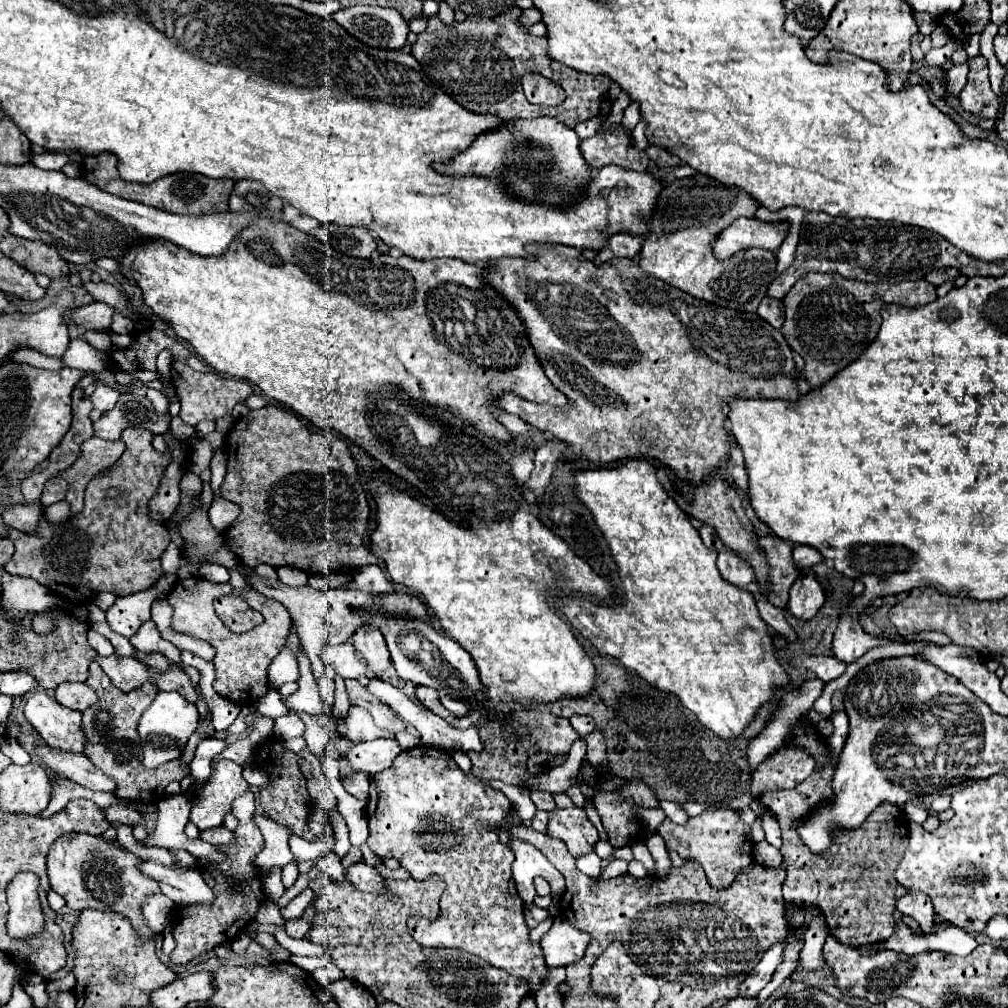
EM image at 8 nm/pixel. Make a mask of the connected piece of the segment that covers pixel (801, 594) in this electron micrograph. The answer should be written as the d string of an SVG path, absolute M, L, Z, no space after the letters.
M802 571L802 575L794 581L790 589L790 599L788 599L788 609L796 617L810 619L816 615L816 611L824 603L824 589L818 583L816 575L812 571Z

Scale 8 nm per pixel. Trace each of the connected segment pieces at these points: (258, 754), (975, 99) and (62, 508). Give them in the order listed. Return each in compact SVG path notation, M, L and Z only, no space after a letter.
M270 735L262 743L258 743L254 751L254 765L262 769L264 773L270 775L272 783L260 791L260 803L270 819L274 819L280 825L286 825L294 831L294 835L304 837L306 841L316 841L316 835L308 827L308 817L310 817L310 804L312 799L308 795L307 780L298 769L296 755L292 751L286 751L282 747L282 739Z
M982 55L970 59L968 83L960 93L960 101L964 111L968 113L974 113L978 117L996 117L998 103L996 103L996 95L990 89L988 67Z
M59 501L45 509L46 519L53 525L66 522L70 517L70 507L64 501Z

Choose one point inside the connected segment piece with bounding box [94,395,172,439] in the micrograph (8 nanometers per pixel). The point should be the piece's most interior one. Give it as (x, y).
(131, 411)

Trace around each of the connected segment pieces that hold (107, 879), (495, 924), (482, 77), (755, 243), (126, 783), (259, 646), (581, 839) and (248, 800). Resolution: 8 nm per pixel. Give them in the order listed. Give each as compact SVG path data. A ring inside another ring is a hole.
M66 833L50 845L46 855L48 859L48 879L50 887L64 897L66 907L78 909L98 909L98 911L114 911L122 913L136 925L136 931L142 939L154 937L154 933L146 927L140 903L146 893L158 891L158 885L152 877L140 871L140 859L116 845L116 841L108 841L104 837L96 837L90 833Z
M420 745L420 747L414 747L414 749L410 749L410 751L402 751L402 753L396 757L396 761L392 763L390 769L386 769L386 771L376 773L376 775L370 777L370 797L368 797L368 805L366 805L366 817L368 817L368 827L370 827L368 847L370 847L378 857L382 857L382 859L388 859L388 857L398 859L400 865L402 865L406 871L410 871L410 875L412 875L414 879L424 879L424 877L430 877L430 875L438 875L438 877L444 881L446 889L444 889L444 893L442 893L442 897L440 897L440 911L442 911L442 913L440 913L438 921L432 922L424 917L411 917L407 921L409 932L412 933L412 937L414 937L420 945L424 945L424 947L456 947L456 949L460 949L460 951L478 955L482 961L494 965L494 967L502 967L502 969L506 969L506 971L508 971L510 975L514 975L514 977L520 977L522 981L528 983L530 991L536 993L536 991L540 991L540 989L544 987L544 979L546 979L548 967L544 965L544 957L540 957L540 947L538 947L538 945L532 945L532 943L528 941L528 925L526 925L526 921L524 921L524 901L518 897L516 885L514 885L514 881L512 881L512 861L514 861L514 853L498 841L498 833L496 833L496 831L486 829L486 827L490 827L490 825L498 825L498 823L500 823L500 817L504 817L504 811L506 811L508 807L510 807L510 801L508 801L500 791L496 791L496 789L492 789L492 787L488 787L488 785L482 785L482 783L476 783L476 781L468 779L468 777L458 769L458 765L454 763L454 759L452 759L450 753L444 753L442 749L436 749L436 747ZM402 759L408 761L406 767L402 765ZM438 823L446 823L446 825L450 827L450 833L452 833L452 837L456 839L454 845L444 845L444 847L436 847L436 849L434 849L434 847L428 847L428 845L420 845L420 833L432 831Z
M512 7L508 13L500 17L482 17L482 15L468 15L462 23L452 23L444 25L438 15L428 17L428 27L418 33L418 41L412 45L412 55L420 61L424 73L440 87L444 89L454 101L464 105L466 109L474 113L496 113L498 117L504 119L534 119L534 117L556 117L568 127L574 127L590 117L594 117L600 111L602 103L602 93L610 87L612 81L604 75L588 75L588 73L576 73L576 69L568 69L566 65L560 65L558 61L548 57L548 39L546 37L534 37L528 33L528 27L520 23L522 9ZM536 71L548 79L554 79L556 83L562 85L566 91L564 103L556 107L542 107L542 105L532 105L526 95L522 93L520 79L524 73Z
M738 217L730 229L724 229L714 245L712 253L716 259L728 259L730 253L736 253L746 247L760 247L766 251L776 253L788 235L788 223L786 221L776 221L776 223L764 223L760 219L752 217Z
M92 661L92 665L90 665L90 677L86 683L90 683L90 687L96 689L100 699L96 705L88 707L82 715L82 727L84 727L84 735L86 735L84 755L100 771L104 771L108 777L112 777L116 781L116 791L114 791L116 797L128 799L128 801L152 803L152 805L162 801L166 785L172 781L184 779L190 771L180 767L178 761L164 763L156 769L146 769L142 765L142 745L140 745L136 725L138 725L138 719L144 713L144 709L154 701L158 687L152 683L146 683L140 689L134 689L130 693L118 691L112 685L110 677L102 671L102 667L96 661Z
M202 577L178 579L170 591L170 605L174 609L172 629L184 635L208 641L216 649L218 669L216 669L214 689L218 695L228 697L230 701L236 701L238 705L246 705L246 703L252 705L260 697L264 697L264 693L268 691L266 669L272 663L272 659L282 651L292 627L292 619L288 617L288 611L284 609L284 605L256 591L256 593L248 593L248 603L264 615L264 623L258 625L258 629L252 629L246 633L234 633L220 621L212 605L214 599L222 597L224 593L232 593L232 587L228 583L218 585Z
M580 807L554 809L554 813L548 819L546 833L562 839L574 857L592 853L598 841L596 827L588 821L584 809Z
M248 789L246 793L236 797L232 803L232 815L240 823L238 829L234 831L236 843L220 847L228 855L230 861L214 865L214 863L202 859L200 873L204 873L204 881L220 899L216 901L216 905L192 905L192 909L178 909L178 923L174 925L174 931L172 931L174 939L176 939L176 949L170 955L172 963L188 963L190 959L210 951L216 945L232 943L234 937L246 929L248 921L254 919L260 903L264 901L262 883L260 883L258 871L254 867L254 859L264 847L264 837L262 837L258 825L254 823L254 813L256 813L254 793Z

